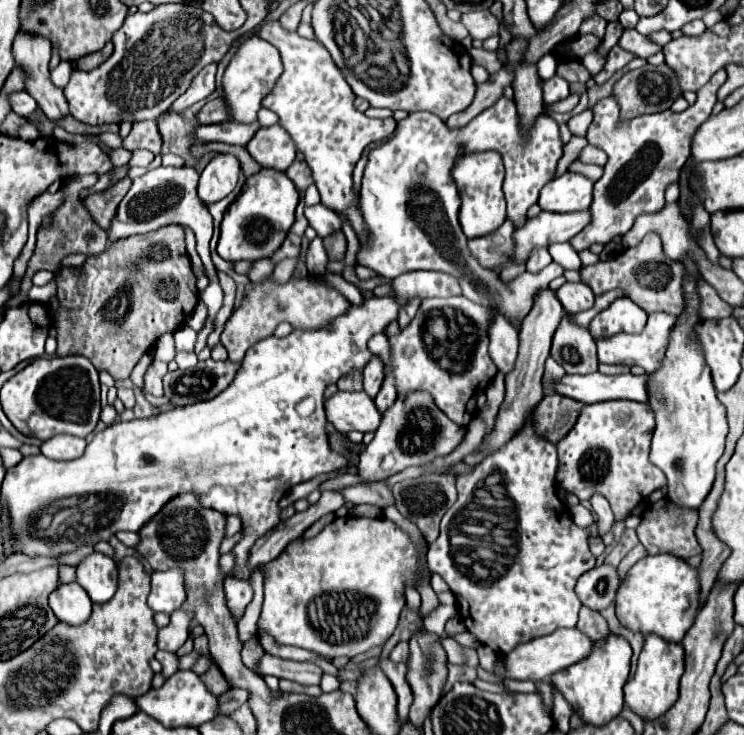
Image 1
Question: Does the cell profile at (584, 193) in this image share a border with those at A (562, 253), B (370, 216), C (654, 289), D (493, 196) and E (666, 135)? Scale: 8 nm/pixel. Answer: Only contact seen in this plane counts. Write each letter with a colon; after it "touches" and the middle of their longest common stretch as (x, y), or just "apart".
A: apart
B: touches (542, 187)
C: apart
D: apart
E: touches (592, 196)

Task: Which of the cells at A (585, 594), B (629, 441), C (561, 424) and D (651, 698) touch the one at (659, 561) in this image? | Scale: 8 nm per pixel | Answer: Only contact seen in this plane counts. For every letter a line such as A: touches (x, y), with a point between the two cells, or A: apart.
A: touches (617, 590)
B: apart
C: apart
D: touches (662, 637)

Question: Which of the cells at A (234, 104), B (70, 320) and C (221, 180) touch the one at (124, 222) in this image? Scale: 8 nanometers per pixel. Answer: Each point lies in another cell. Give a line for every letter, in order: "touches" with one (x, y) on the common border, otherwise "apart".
A: apart
B: touches (147, 232)
C: touches (197, 192)

